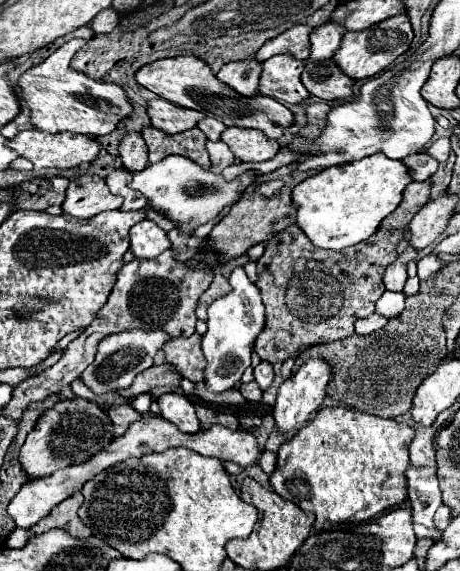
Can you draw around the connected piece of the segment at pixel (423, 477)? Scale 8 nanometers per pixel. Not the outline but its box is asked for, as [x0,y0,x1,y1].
[407,467,441,533]

